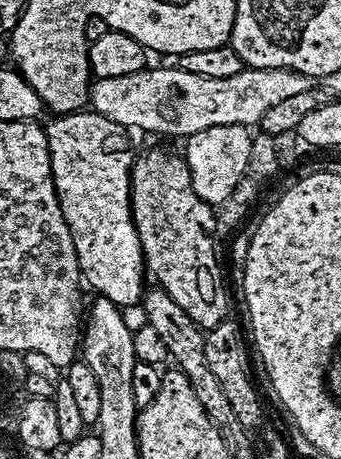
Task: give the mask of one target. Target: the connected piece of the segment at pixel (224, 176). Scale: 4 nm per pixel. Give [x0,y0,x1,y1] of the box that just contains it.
[182,124,253,206]

